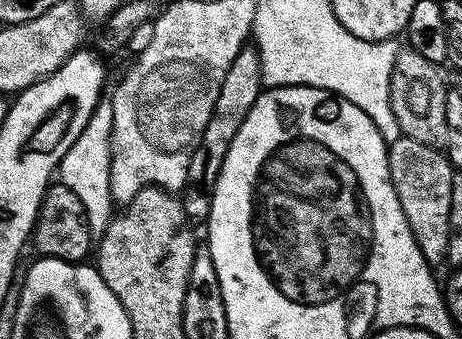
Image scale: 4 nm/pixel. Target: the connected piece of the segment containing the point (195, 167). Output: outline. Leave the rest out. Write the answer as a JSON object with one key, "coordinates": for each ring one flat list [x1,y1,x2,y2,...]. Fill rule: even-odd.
{"coordinates":[[246,44,239,52,239,56,235,56,235,60,231,60,231,68,227,68,227,76,223,76,223,84,219,84,219,97,215,100,211,120,207,120,207,126,203,128,199,144,195,148,195,152,191,152,191,164,187,164,185,187,179,191,185,215,194,223,204,223,208,219,215,196,215,184,219,180,223,160,227,160,231,140,235,140,235,132,239,132,239,128,243,128,243,120,247,120,247,112,251,112,262,89,259,52,256,45]]}

